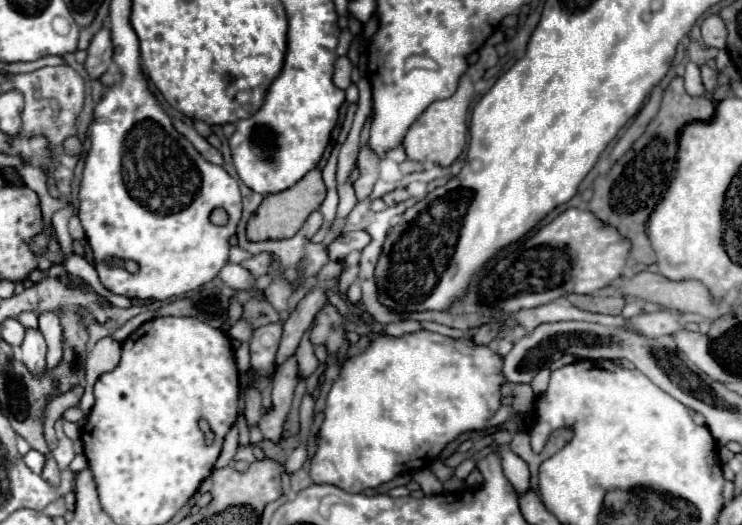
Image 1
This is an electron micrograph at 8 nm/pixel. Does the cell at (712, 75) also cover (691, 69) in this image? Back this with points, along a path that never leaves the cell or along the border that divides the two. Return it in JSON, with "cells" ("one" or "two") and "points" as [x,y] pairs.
{"cells":"two","points":[[700,67],[702,82],[704,83],[705,89],[707,90],[708,96]]}

